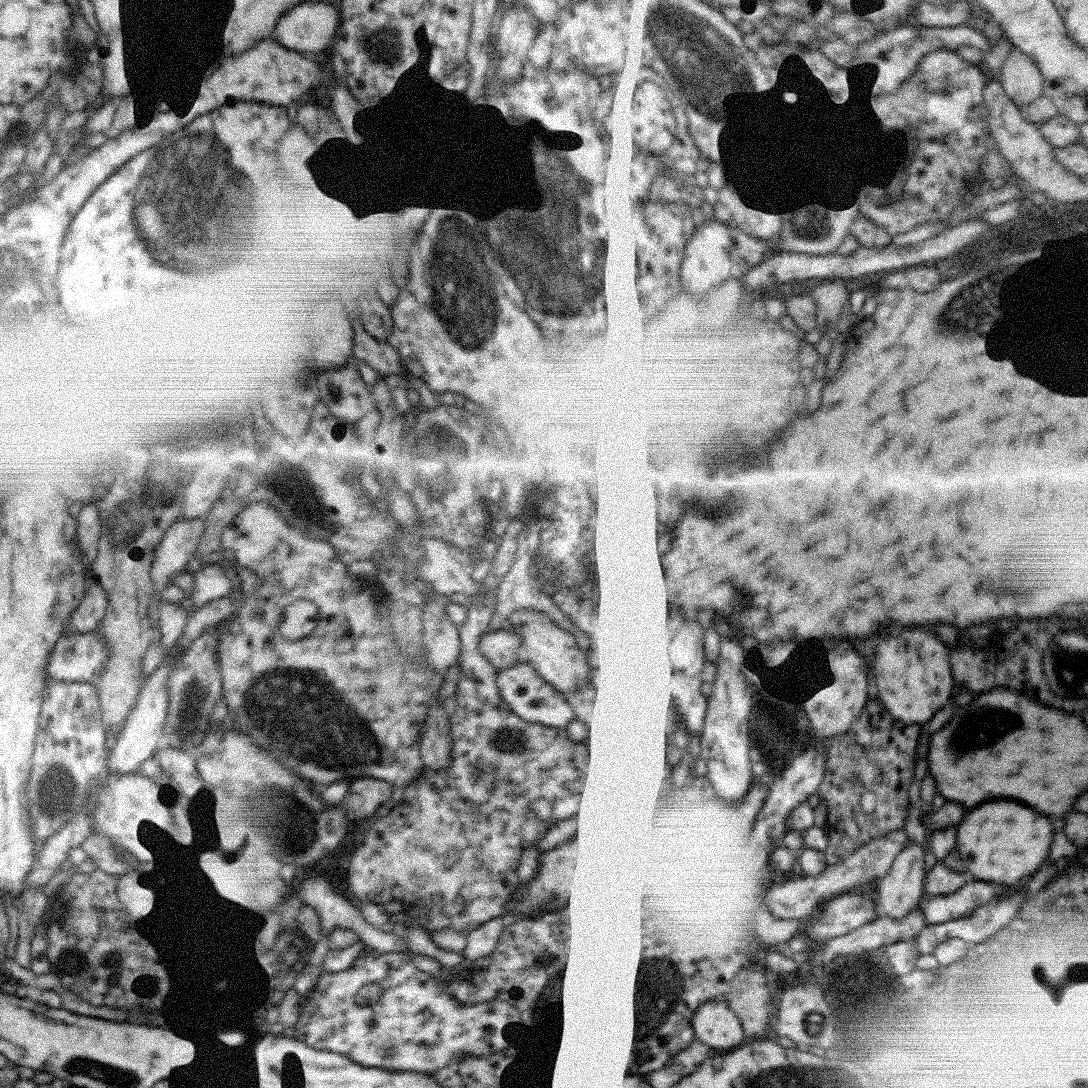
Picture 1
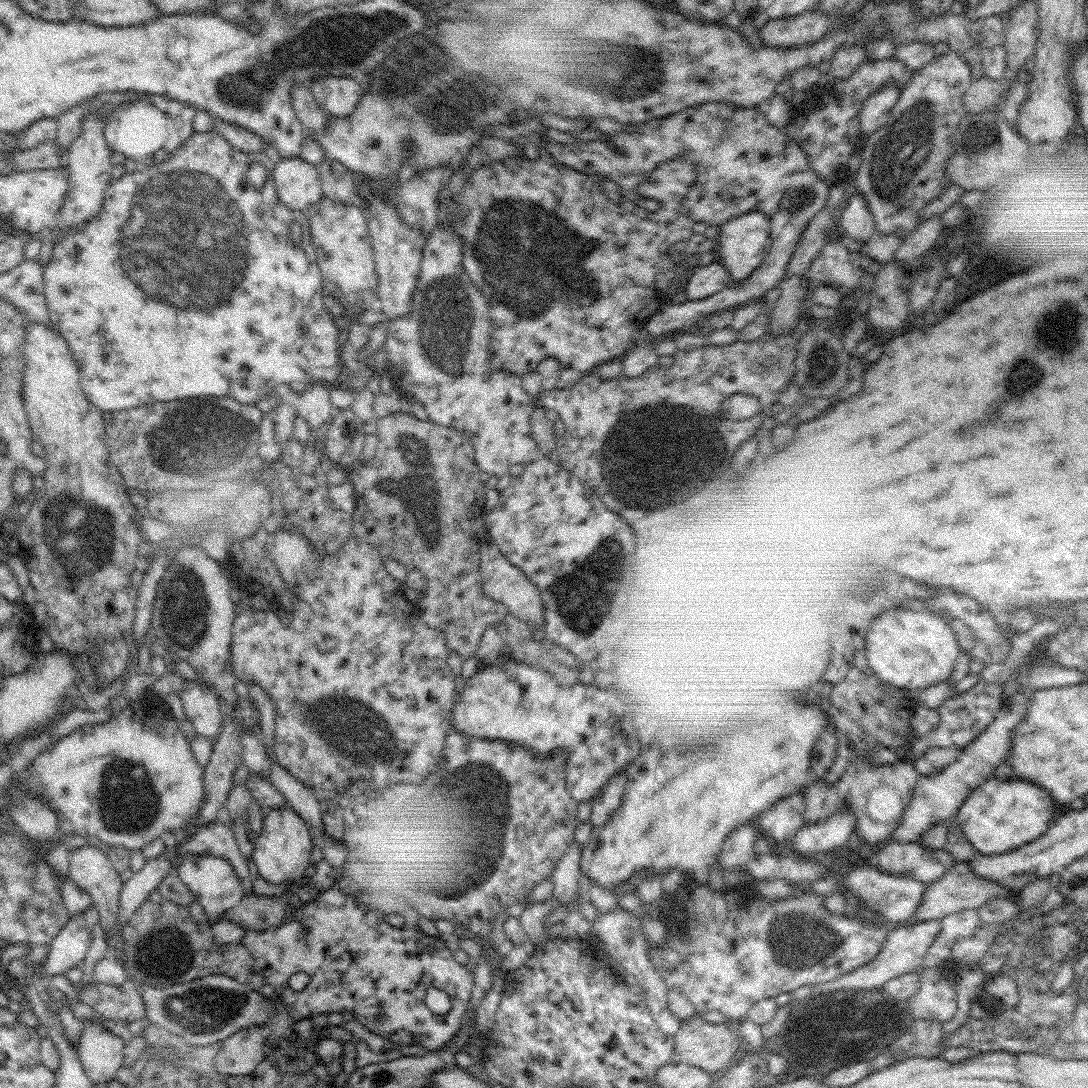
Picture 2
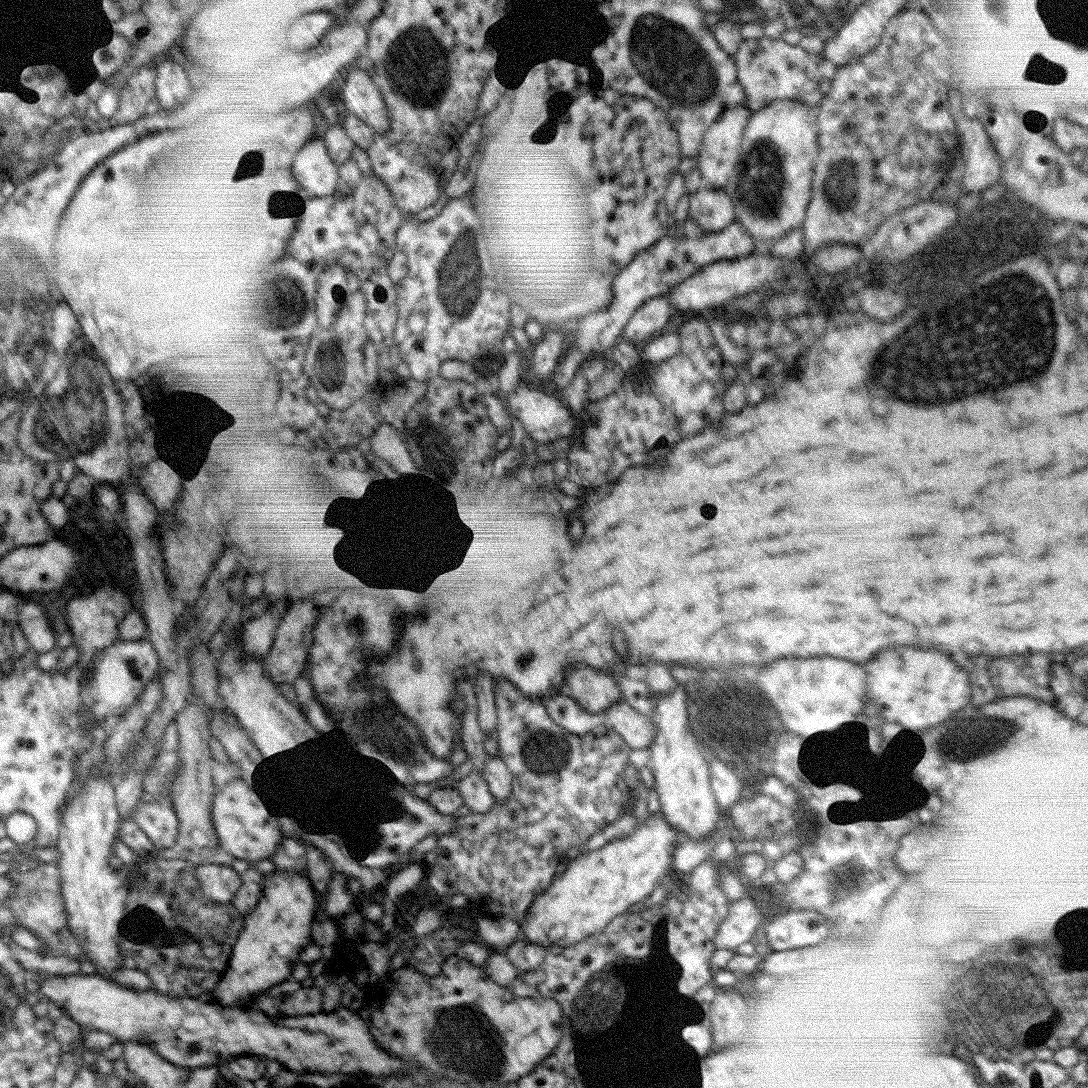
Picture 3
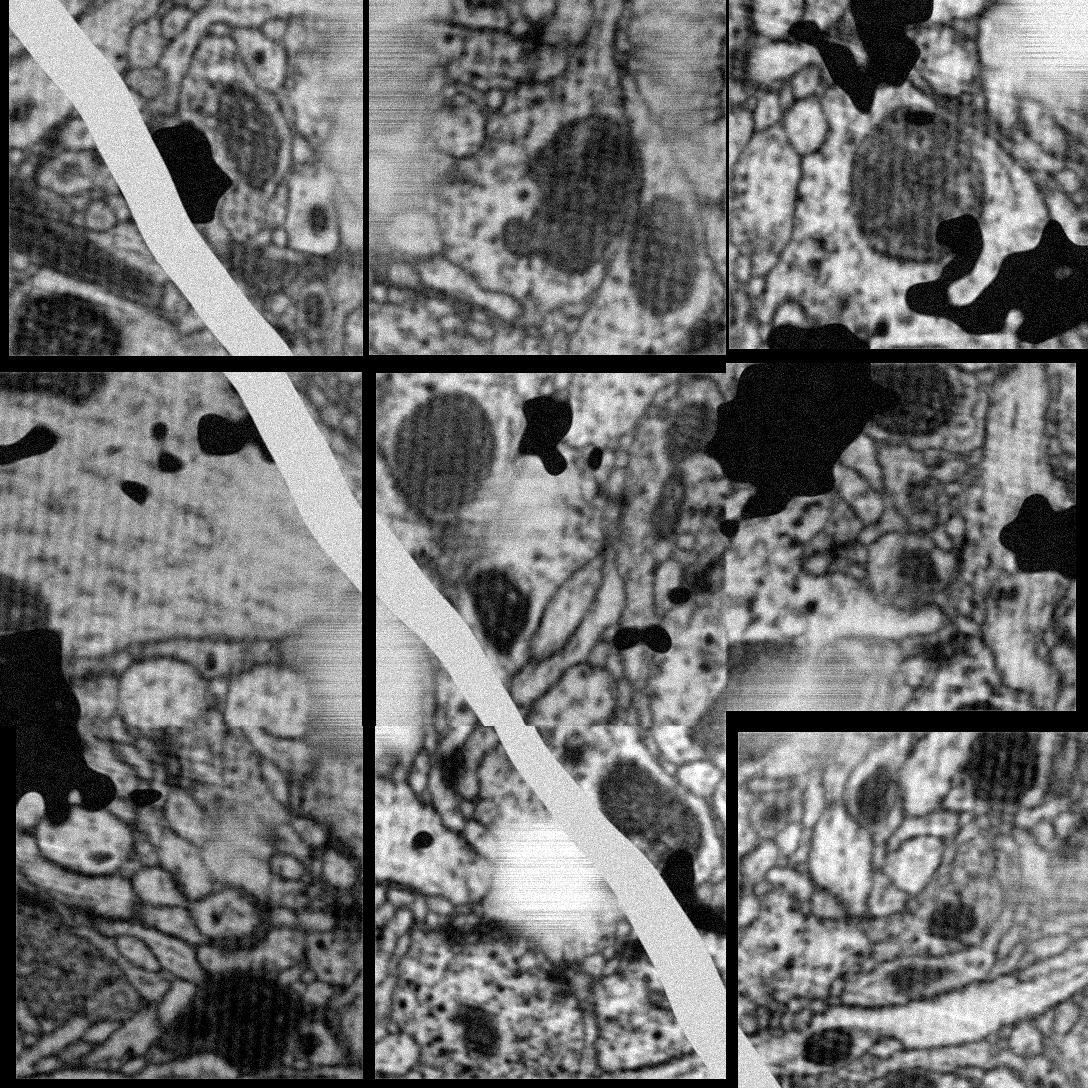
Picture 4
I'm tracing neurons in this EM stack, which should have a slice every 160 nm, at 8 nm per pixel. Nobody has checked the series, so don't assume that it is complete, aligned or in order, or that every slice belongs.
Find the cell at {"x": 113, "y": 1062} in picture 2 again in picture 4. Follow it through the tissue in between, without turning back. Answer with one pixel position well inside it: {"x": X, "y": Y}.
{"x": 1026, "y": 1040}

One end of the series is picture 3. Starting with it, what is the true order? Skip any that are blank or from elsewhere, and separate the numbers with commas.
3, 1, 4, 2

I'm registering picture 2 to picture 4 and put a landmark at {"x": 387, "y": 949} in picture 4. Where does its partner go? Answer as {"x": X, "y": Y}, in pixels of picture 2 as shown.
{"x": 677, "y": 968}

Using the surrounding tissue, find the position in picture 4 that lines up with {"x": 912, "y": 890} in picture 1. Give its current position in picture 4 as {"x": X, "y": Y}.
{"x": 180, "y": 896}

